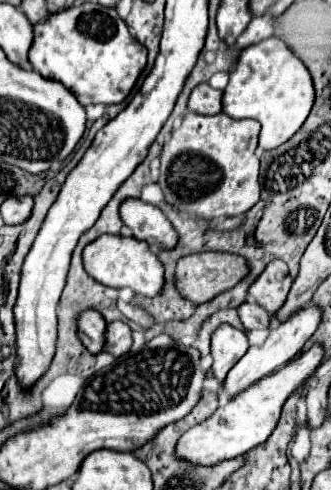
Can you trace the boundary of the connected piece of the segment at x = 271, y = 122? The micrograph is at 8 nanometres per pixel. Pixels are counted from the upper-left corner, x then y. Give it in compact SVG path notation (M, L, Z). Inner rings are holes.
M267 38L247 46L223 92L223 112L231 118L253 118L261 125L258 149L273 150L287 142L307 120L315 104L313 78L307 66L279 38Z

